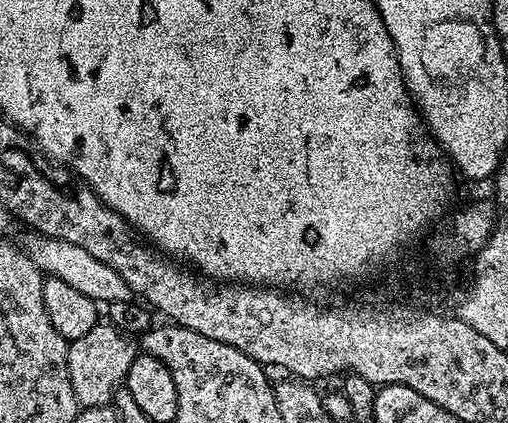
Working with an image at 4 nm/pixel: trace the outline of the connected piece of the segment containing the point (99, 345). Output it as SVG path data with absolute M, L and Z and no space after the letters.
M99 324L92 328L92 332L84 332L84 336L67 345L68 376L79 407L110 406L113 403L114 394L125 383L128 368L132 368L132 360L136 356L135 343L133 346L126 338L129 337L117 325Z

